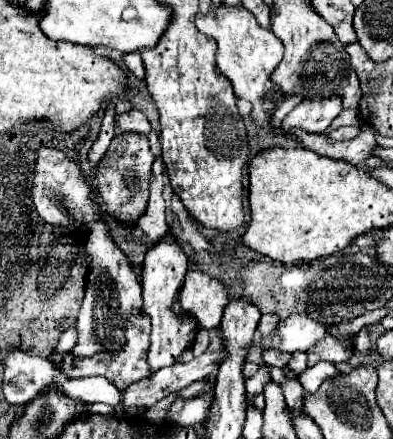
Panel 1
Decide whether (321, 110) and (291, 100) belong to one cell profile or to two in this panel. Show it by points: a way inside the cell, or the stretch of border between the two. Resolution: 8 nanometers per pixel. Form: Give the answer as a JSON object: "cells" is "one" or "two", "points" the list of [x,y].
{"cells":"two","points":[[282,126],[283,119],[303,100]]}

